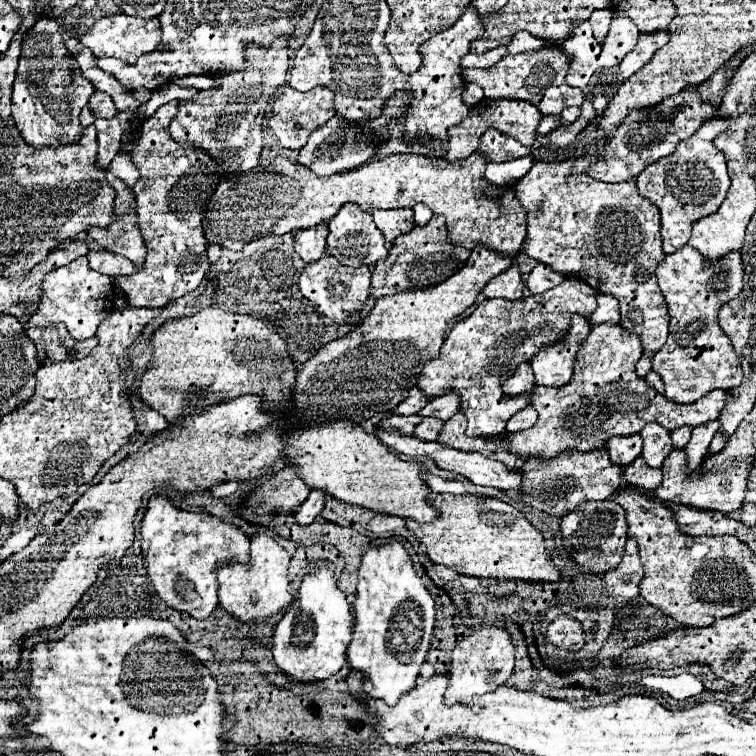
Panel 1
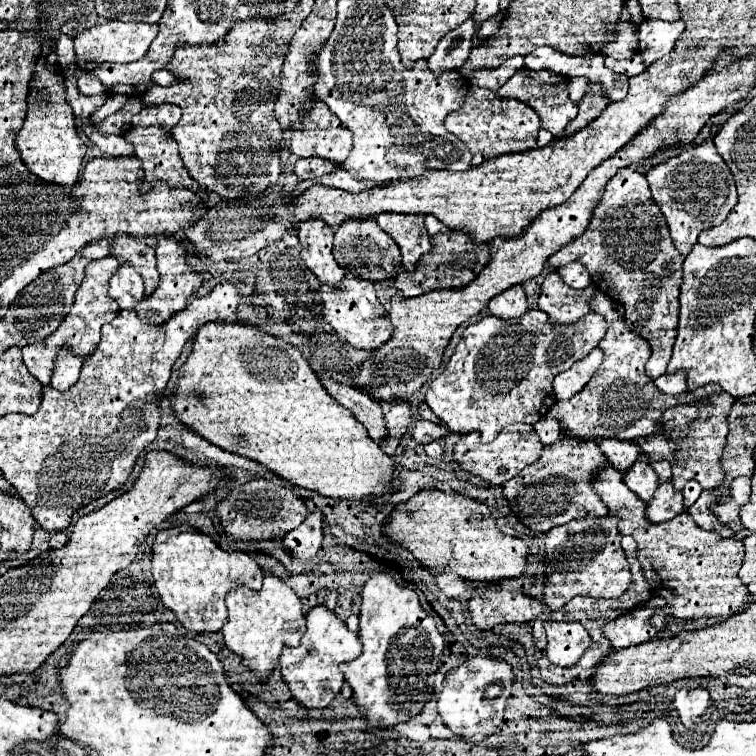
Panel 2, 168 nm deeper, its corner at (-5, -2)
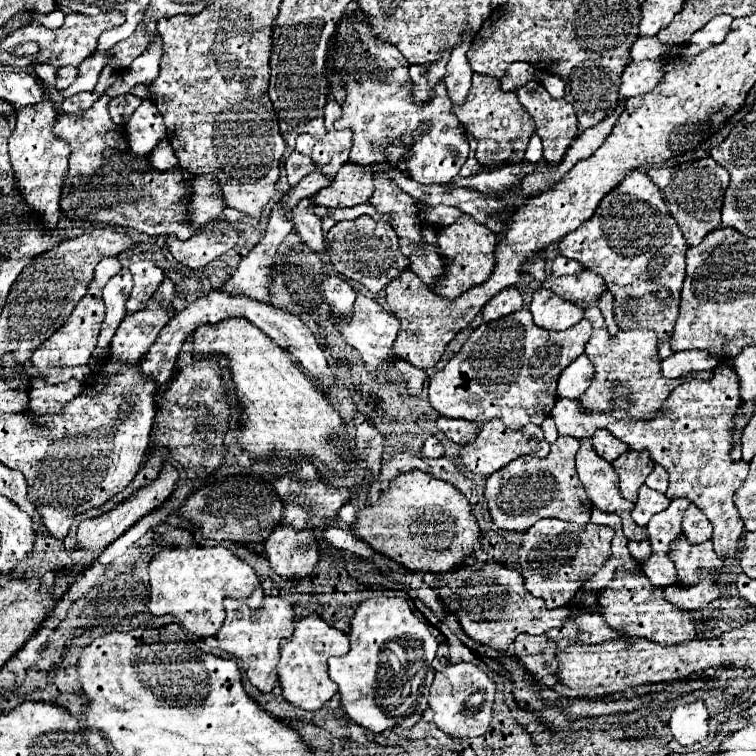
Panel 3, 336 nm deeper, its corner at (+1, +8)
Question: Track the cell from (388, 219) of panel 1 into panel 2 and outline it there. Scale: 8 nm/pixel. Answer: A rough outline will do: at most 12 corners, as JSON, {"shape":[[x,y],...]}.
{"shape":[[378,214],[406,270],[432,252],[422,214]]}

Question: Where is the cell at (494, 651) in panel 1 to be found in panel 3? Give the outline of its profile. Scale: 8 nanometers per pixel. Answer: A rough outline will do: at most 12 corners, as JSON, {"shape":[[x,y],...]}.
{"shape":[[472,662],[448,664],[430,686],[434,724],[482,736],[494,680]]}

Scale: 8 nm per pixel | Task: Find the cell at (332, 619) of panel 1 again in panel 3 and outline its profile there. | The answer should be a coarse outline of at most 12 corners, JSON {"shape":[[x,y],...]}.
{"shape":[[318,614],[280,644],[284,698],[320,710],[338,686],[326,660],[348,634]]}

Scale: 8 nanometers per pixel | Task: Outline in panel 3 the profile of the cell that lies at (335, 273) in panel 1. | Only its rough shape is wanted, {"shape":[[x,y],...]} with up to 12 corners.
{"shape":[[358,292],[350,316],[328,320],[370,372],[392,356],[400,322]]}

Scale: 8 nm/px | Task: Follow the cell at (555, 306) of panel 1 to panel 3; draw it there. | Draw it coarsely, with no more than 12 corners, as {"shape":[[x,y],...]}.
{"shape":[[528,308],[474,328],[432,376],[446,418],[542,424],[586,318]]}

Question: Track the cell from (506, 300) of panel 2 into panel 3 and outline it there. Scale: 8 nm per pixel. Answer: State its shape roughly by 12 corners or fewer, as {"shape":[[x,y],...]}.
{"shape":[[518,288],[500,290],[482,308],[484,322],[522,308]]}

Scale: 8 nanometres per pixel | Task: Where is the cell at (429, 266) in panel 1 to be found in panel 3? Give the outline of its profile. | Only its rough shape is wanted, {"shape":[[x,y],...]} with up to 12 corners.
{"shape":[[462,214],[438,232],[444,274],[430,288],[452,300],[494,266],[496,234]]}

